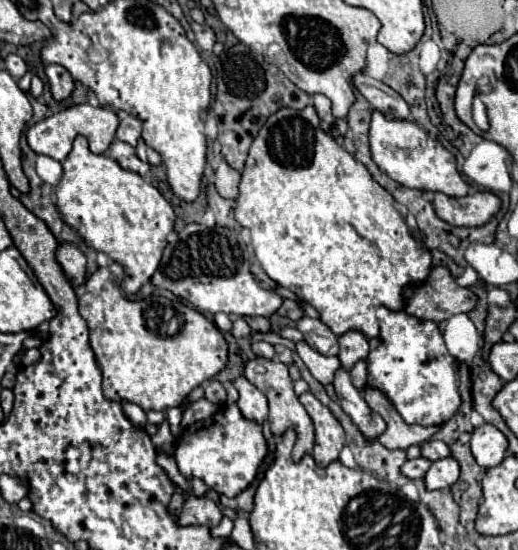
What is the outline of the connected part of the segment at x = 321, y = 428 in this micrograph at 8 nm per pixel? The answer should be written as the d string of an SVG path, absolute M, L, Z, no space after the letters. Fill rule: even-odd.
M309 391L303 393L299 397L299 401L315 423L313 459L317 465L327 467L331 461L335 461L339 457L339 451L345 445L345 431L343 431L341 423L333 417L333 413L325 405L321 405L321 401L315 399L313 393L309 393Z

